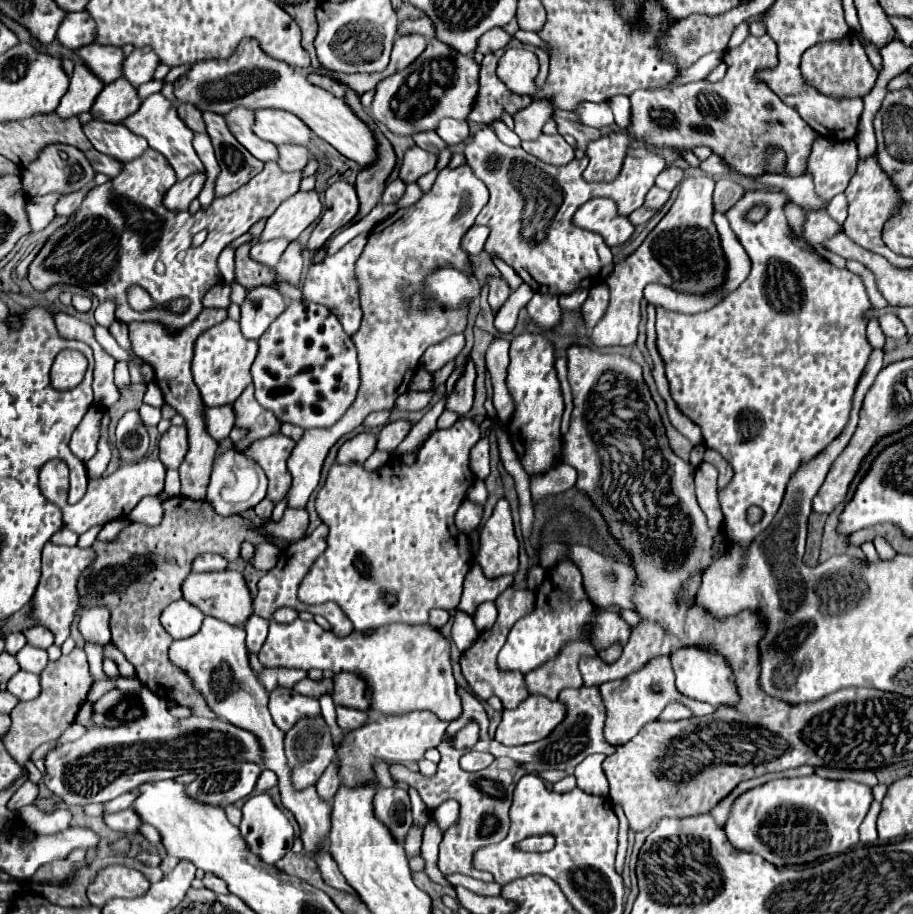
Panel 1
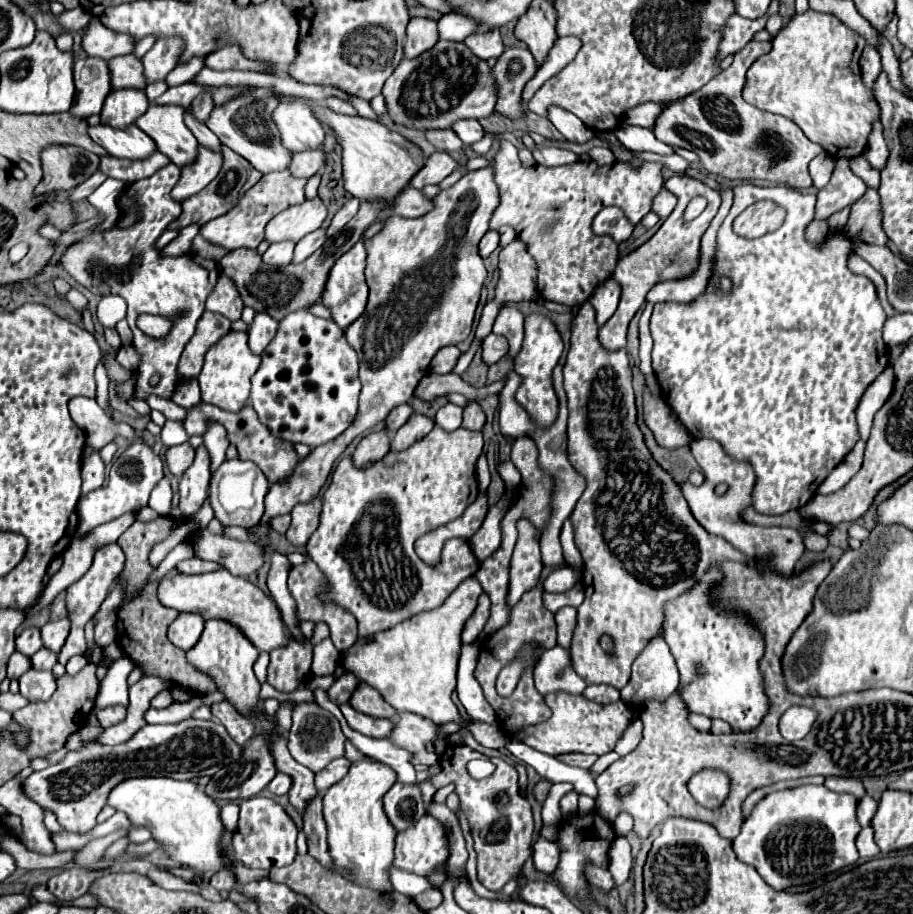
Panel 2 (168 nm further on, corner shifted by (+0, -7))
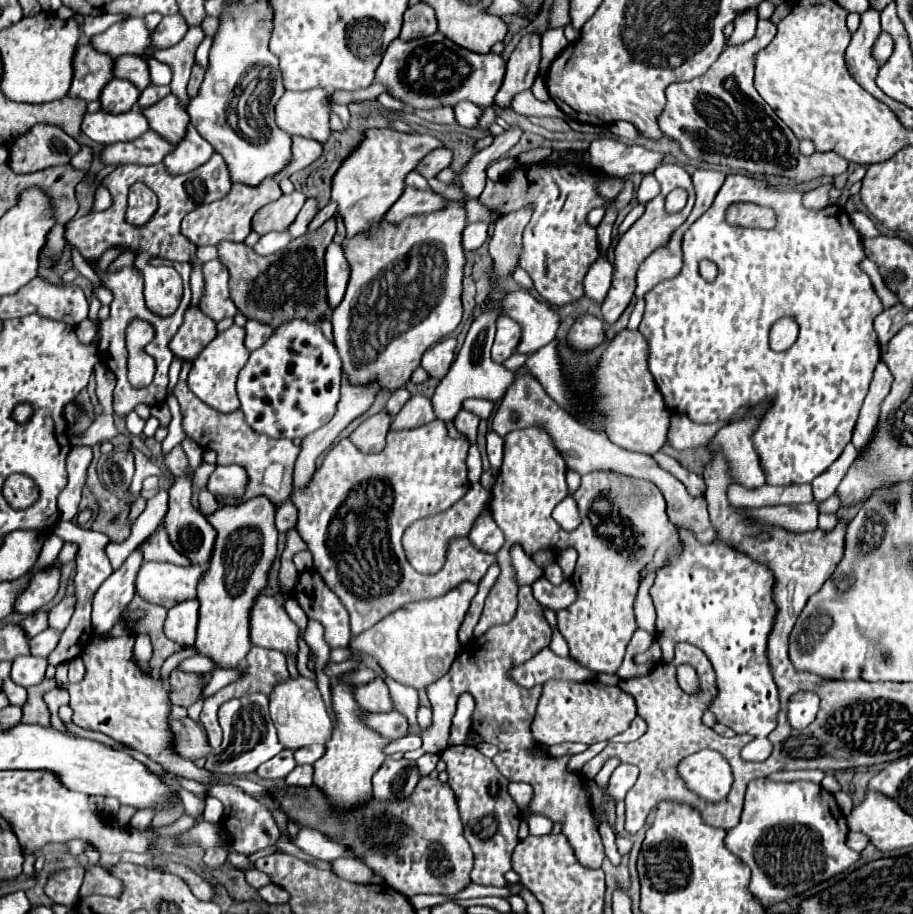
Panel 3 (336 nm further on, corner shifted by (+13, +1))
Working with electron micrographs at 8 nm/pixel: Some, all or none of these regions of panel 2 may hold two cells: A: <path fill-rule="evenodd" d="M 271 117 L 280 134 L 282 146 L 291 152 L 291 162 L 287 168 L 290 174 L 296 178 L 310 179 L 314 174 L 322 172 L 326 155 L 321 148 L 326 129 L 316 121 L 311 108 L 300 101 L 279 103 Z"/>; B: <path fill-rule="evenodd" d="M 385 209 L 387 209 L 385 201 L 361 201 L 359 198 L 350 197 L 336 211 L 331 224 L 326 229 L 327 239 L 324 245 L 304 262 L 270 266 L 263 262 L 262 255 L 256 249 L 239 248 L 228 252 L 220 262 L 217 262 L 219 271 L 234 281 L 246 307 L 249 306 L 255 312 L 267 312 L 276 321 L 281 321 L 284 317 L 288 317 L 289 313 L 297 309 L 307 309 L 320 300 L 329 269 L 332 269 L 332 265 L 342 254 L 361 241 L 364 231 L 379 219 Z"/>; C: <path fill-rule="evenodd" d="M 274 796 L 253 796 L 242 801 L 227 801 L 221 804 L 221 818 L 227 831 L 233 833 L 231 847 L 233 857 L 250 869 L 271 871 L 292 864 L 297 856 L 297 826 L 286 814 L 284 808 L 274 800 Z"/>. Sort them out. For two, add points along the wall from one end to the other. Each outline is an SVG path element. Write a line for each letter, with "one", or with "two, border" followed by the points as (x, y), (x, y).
A: two, border (320, 149), (304, 149), (291, 153)
B: two, border (361, 201), (358, 204), (357, 211), (346, 225), (333, 235), (327, 237)
C: two, border (238, 802), (238, 818), (235, 830), (232, 832)

